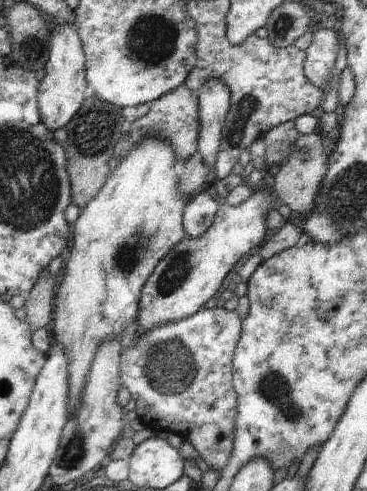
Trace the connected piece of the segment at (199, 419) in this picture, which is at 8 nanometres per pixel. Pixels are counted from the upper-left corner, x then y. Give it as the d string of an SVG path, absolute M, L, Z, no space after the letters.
M218 307L203 308L192 317L152 327L152 331L138 335L136 344L120 353L120 383L137 402L138 424L155 431L167 430L191 442L198 455L214 471L228 465L234 437L236 393L232 387L232 357L242 332L242 321L237 313Z

